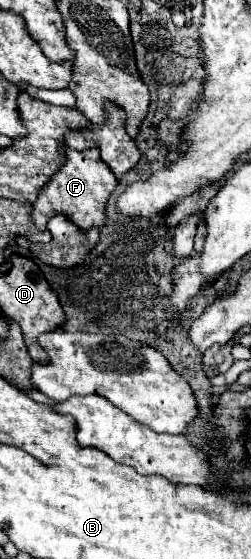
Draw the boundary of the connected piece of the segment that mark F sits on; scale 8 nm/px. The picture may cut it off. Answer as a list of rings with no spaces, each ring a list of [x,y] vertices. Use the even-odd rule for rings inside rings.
[[[66,148],[66,158],[68,160],[60,172],[56,172],[54,178],[40,190],[38,200],[32,206],[32,222],[38,226],[38,230],[46,230],[46,224],[54,214],[66,214],[80,230],[88,230],[92,226],[102,228],[102,224],[106,224],[106,204],[118,186],[116,176],[102,162],[98,148],[84,152]]]

